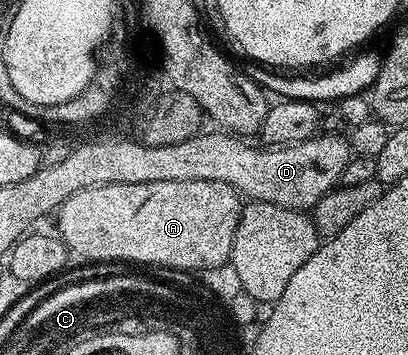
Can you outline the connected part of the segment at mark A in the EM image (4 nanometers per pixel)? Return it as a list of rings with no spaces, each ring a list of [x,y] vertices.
[[[193,180],[192,182],[144,182],[143,184],[109,184],[108,186],[96,186],[95,188],[81,188],[76,194],[72,194],[58,209],[57,235],[62,239],[67,249],[86,260],[151,260],[149,263],[155,268],[172,268],[181,272],[199,274],[205,268],[218,268],[229,265],[230,251],[232,250],[232,238],[236,238],[236,226],[244,207],[239,193],[232,186],[224,182],[212,182],[211,180]]]

